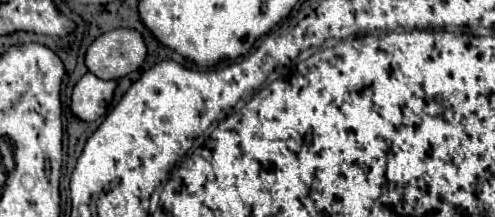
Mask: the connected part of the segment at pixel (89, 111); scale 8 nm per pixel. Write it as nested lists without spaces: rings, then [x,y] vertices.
[[[84,74],[72,90],[72,114],[82,122],[94,122],[106,114],[108,104],[112,102],[116,82],[100,80],[94,74]]]

